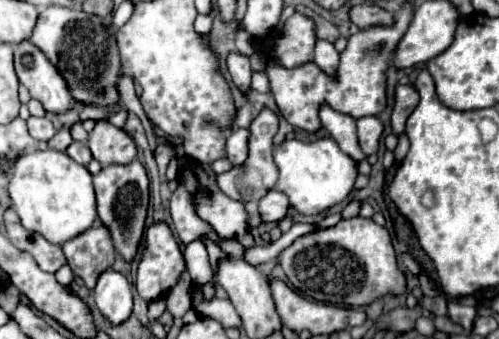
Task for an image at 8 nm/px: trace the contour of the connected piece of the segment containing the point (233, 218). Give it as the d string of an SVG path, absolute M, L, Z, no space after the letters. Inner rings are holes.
M198 164L198 176L202 186L210 192L210 196L198 196L196 204L198 204L198 216L202 220L206 220L220 238L230 238L230 236L238 236L240 242L246 248L254 246L254 238L252 234L246 232L246 224L248 224L248 214L244 210L242 202L236 202L232 198L226 198L226 194L222 194L214 182L214 172L210 170L208 164Z

